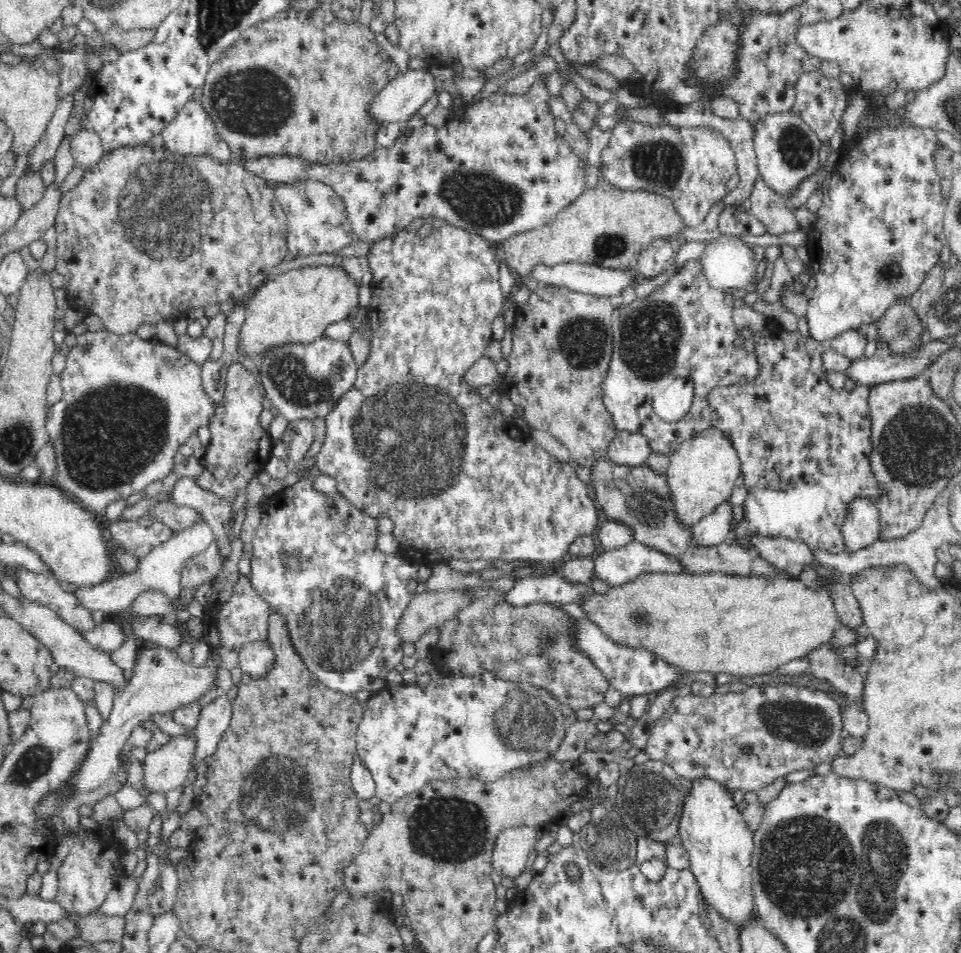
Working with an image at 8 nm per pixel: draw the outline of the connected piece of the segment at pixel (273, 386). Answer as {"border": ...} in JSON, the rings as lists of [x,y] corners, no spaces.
{"border":[[[326,335],[313,341],[290,341],[274,345],[258,356],[258,383],[273,411],[288,421],[325,419],[344,392],[352,388],[358,364],[347,342],[332,340]]]}

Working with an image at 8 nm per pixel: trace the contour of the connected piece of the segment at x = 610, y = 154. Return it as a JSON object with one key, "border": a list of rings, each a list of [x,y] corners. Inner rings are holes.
{"border":[[[636,122],[615,124],[604,136],[600,172],[610,184],[622,190],[650,190],[674,197],[678,213],[688,226],[704,222],[712,206],[726,196],[726,183],[737,174],[734,149],[711,124],[652,128]]]}

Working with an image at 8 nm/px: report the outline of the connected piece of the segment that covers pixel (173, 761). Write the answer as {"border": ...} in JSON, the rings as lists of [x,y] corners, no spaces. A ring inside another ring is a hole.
{"border":[[[194,729],[173,736],[171,740],[144,758],[144,787],[147,791],[167,793],[180,788],[198,750]]]}

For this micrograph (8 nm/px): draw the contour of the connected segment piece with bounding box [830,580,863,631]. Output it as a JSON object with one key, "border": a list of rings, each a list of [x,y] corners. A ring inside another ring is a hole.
{"border":[[[838,580],[838,584],[830,586],[830,591],[834,595],[834,606],[840,623],[850,630],[860,630],[863,624],[862,611],[850,585],[841,584],[841,580]]]}

